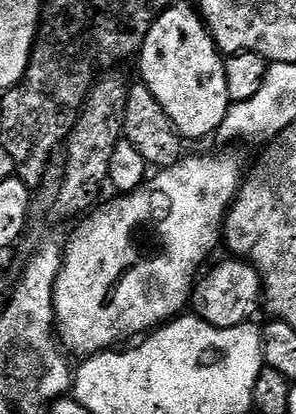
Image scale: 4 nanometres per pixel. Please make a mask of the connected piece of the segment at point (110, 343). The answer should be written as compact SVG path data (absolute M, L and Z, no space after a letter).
M206 155L203 159L183 157L178 162L173 163L171 167L161 168L157 173L151 174L146 182L134 191L119 194L117 197L114 197L118 199L112 200L111 203L104 204L105 202L103 202L97 209L91 210L81 220L83 223L75 229L74 236L70 239L70 244L65 244L62 267L58 270L58 278L54 280L54 321L56 324L56 335L60 340L61 346L67 352L75 351L78 357L89 357L98 354L99 351L117 348L121 344L118 342L121 339L128 338L129 335L145 336L147 333L153 332L159 325L173 320L182 311L180 310L181 307L185 303L187 306L191 302L192 288L196 282L196 276L199 274L198 266L209 257L210 250L217 243L219 246L220 228L225 220L230 204L234 202L234 196L238 194L240 176L243 174L243 171L244 167L238 164L238 159L234 155Z

